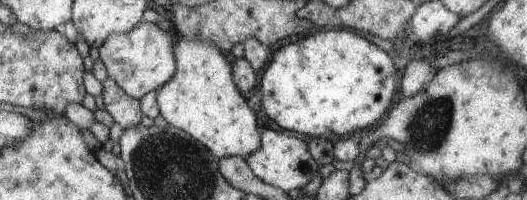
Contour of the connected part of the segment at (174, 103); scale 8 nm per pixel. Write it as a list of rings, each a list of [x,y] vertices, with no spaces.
[[[181,38],[178,45],[174,45],[177,58],[177,72],[156,91],[159,111],[167,124],[181,131],[187,132],[192,138],[199,139],[202,147],[207,147],[219,159],[224,157],[242,157],[247,159],[260,148],[260,132],[258,132],[258,118],[244,102],[242,94],[234,86],[230,62],[224,58],[212,43],[193,41]]]

